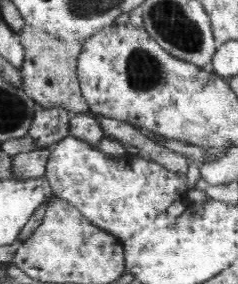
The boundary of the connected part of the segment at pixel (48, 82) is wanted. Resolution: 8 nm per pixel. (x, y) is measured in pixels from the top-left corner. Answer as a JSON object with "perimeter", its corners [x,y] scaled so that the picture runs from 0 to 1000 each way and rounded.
{"perimeter":[[[105,81],[84,102],[88,158],[105,176],[105,222],[84,243],[92,264],[88,310],[130,345],[139,345],[160,377],[214,380],[256,373],[294,391],[298,405],[374,394],[374,366],[366,352],[340,335],[340,310],[332,310],[332,275],[324,271],[324,215],[332,187],[340,187],[340,158],[290,155],[282,144],[223,141],[214,127],[185,123],[185,116],[155,113],[134,88]]]}

